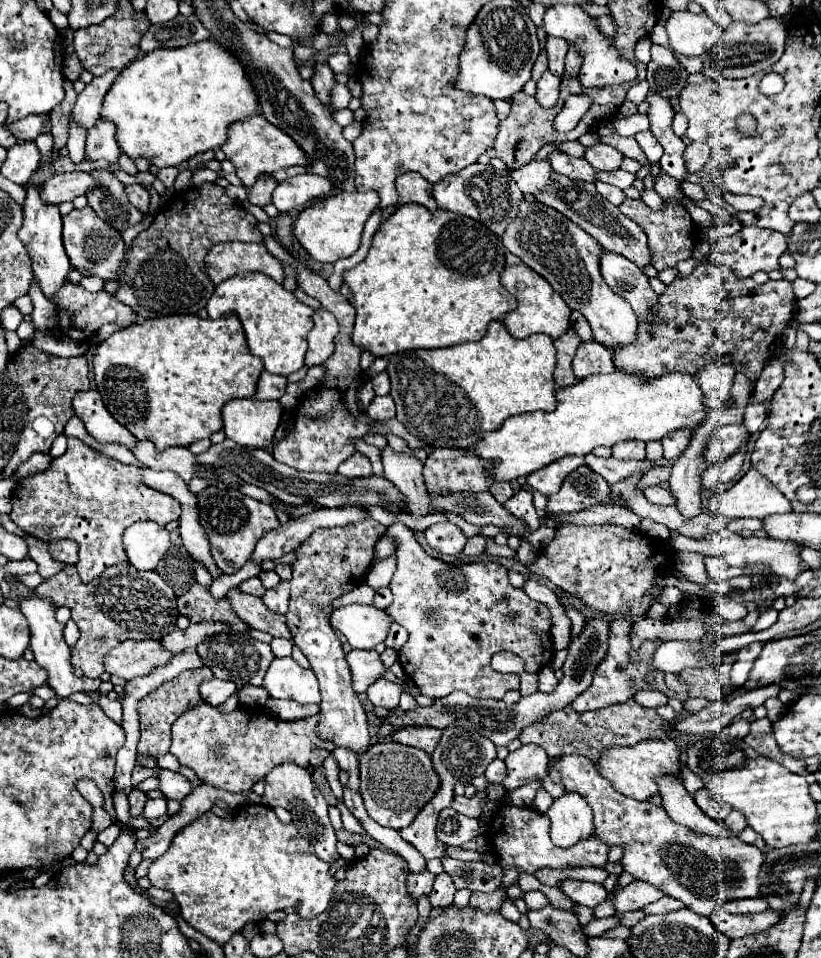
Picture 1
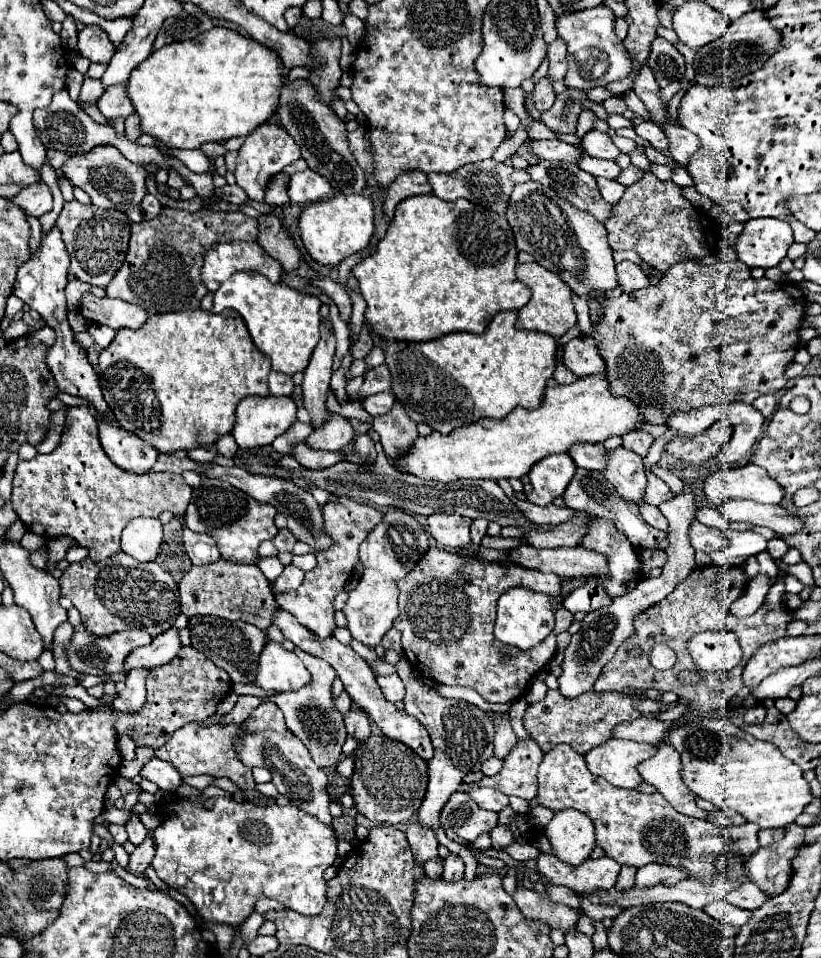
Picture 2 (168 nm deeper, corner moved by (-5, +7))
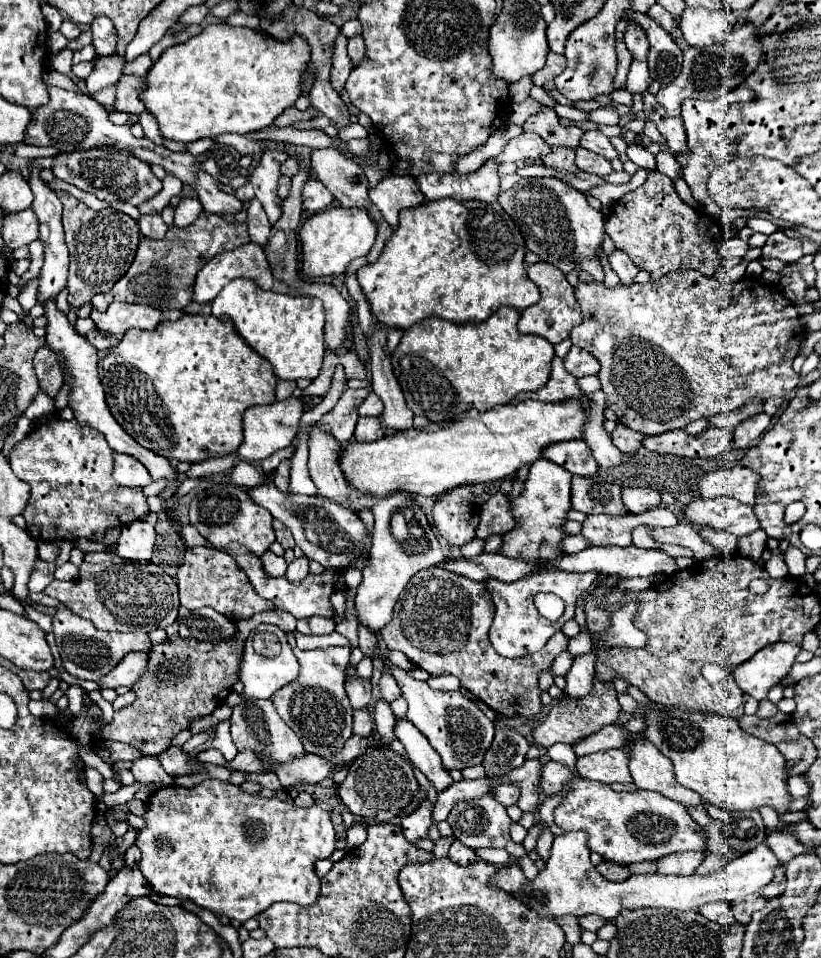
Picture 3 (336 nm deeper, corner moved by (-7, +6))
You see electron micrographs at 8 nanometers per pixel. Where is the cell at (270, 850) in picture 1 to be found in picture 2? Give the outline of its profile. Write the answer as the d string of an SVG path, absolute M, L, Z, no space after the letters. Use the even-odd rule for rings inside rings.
M208 786L206 790L202 790L202 796L198 800L168 800L162 806L162 812L162 822L156 830L150 832L156 844L156 856L150 866L156 870L160 880L192 898L206 922L238 926L252 914L254 904L260 898L274 898L298 914L314 916L322 912L326 904L326 880L322 878L322 874L336 860L336 836L334 830L328 824L320 822L316 816L302 812L294 804L258 806L252 802L234 802L232 794L216 786ZM208 798L214 798L214 806L210 810L204 808L204 802ZM194 872L204 872L212 878L226 880L226 900L206 906L200 898L202 894L196 894L196 886L192 886L190 882Z

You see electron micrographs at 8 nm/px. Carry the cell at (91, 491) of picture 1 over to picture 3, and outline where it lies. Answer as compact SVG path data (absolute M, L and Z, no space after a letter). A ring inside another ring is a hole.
M48 415L36 421L30 435L22 443L18 443L16 449L12 449L10 461L12 461L14 475L18 475L22 481L30 485L30 499L22 515L26 519L26 531L36 541L50 541L50 539L74 541L80 537L104 541L108 531L130 525L132 521L142 521L150 513L146 495L142 493L140 487L122 487L116 485L116 481L112 479L114 465L112 449L106 445L102 433L78 425L76 419L66 421L60 419L58 415Z

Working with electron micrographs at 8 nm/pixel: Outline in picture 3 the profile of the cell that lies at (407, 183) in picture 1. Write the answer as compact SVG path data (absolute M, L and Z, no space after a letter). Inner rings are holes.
M390 175L370 189L370 201L380 209L384 219L396 227L400 209L416 207L424 197L412 175Z

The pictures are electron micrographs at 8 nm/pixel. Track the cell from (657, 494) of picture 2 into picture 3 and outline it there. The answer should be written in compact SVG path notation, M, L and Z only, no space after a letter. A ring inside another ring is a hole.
M624 487L622 489L622 501L630 513L644 513L652 507L658 507L660 495L662 493L658 493L656 489L650 489L650 487L638 487L638 489Z

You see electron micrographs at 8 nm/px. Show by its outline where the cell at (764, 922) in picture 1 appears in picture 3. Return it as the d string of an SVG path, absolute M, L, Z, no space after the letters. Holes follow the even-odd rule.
M718 901L718 903L708 903L708 905L702 905L700 907L700 913L708 919L708 921L714 921L714 923L720 923L720 925L730 925L736 921L732 909L728 903L724 901Z

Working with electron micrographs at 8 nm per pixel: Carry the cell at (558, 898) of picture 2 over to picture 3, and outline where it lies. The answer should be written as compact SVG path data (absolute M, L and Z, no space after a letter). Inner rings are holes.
M590 915L590 917L578 917L578 923L580 923L580 927L586 929L586 931L598 931L604 921L602 921L600 917Z

